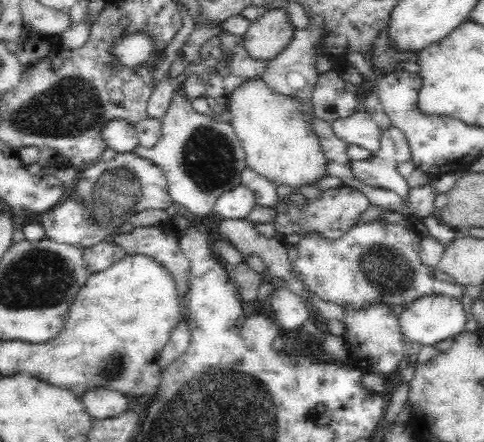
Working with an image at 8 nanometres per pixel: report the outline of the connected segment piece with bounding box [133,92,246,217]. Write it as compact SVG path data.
M174 92L174 94L179 94L178 97L172 98L172 102L170 104L170 107L168 108L168 111L166 114L161 118L161 136L156 142L156 145L153 148L144 148L142 146L138 146L133 150L133 152L145 159L151 160L158 168L162 169L162 172L164 173L164 176L167 180L167 187L168 192L170 193L170 196L172 197L173 203L178 205L181 204L183 207L185 207L190 213L198 216L211 216L213 211L213 207L215 206L215 203L217 202L217 198L222 194L225 193L226 190L230 190L231 188L234 188L234 186L238 186L240 184L240 174L242 174L242 170L246 167L245 165L245 151L243 150L243 147L241 146L240 140L238 139L238 136L235 134L235 131L233 130L233 126L228 122L222 122L218 119L212 119L212 116L206 116L206 114L198 114L194 108L192 108L192 102L189 100L188 96L186 94L180 95L180 93Z

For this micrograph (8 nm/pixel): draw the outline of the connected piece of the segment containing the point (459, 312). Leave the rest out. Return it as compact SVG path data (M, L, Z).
M444 294L424 295L417 298L404 306L399 317L399 327L406 340L430 346L446 338L454 338L464 330L466 322L466 310L462 301Z

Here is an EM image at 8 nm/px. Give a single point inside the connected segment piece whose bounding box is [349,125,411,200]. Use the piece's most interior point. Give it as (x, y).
(381, 170)

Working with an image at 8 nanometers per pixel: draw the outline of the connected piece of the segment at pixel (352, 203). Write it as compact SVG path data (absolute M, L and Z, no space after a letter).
M342 185L338 188L330 188L321 192L321 197L316 200L306 199L304 206L289 206L286 196L279 200L280 204L274 206L276 218L271 222L274 230L280 235L288 235L293 232L303 236L305 233L319 233L325 240L336 240L342 234L346 234L350 228L357 224L360 215L371 205L365 193L352 187Z

